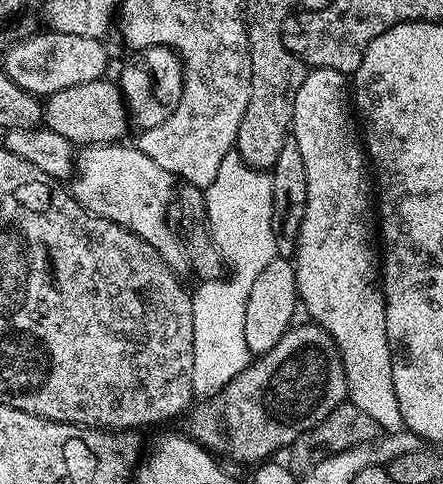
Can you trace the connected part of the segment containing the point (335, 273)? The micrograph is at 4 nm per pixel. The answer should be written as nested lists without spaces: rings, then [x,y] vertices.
[[[316,67],[308,70],[305,81],[301,81],[301,89],[297,89],[291,135],[305,160],[305,177],[309,177],[309,205],[305,205],[305,221],[301,221],[299,242],[293,252],[295,280],[302,310],[307,310],[311,314],[308,316],[330,333],[341,353],[348,400],[357,405],[357,409],[365,409],[380,429],[390,433],[404,430],[404,425],[401,405],[397,405],[397,393],[393,389],[393,361],[389,337],[385,333],[381,259],[377,254],[377,203],[373,198],[369,160],[353,122],[353,103],[348,87],[348,76],[337,69]]]

